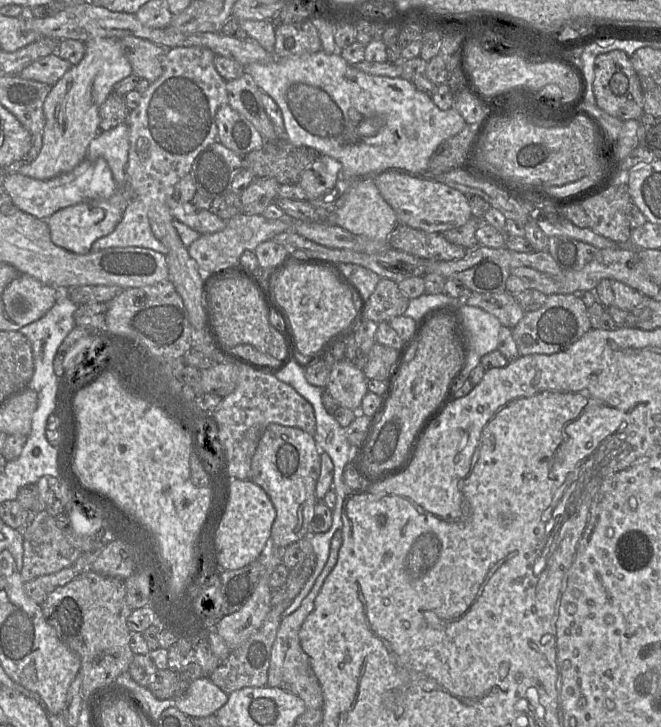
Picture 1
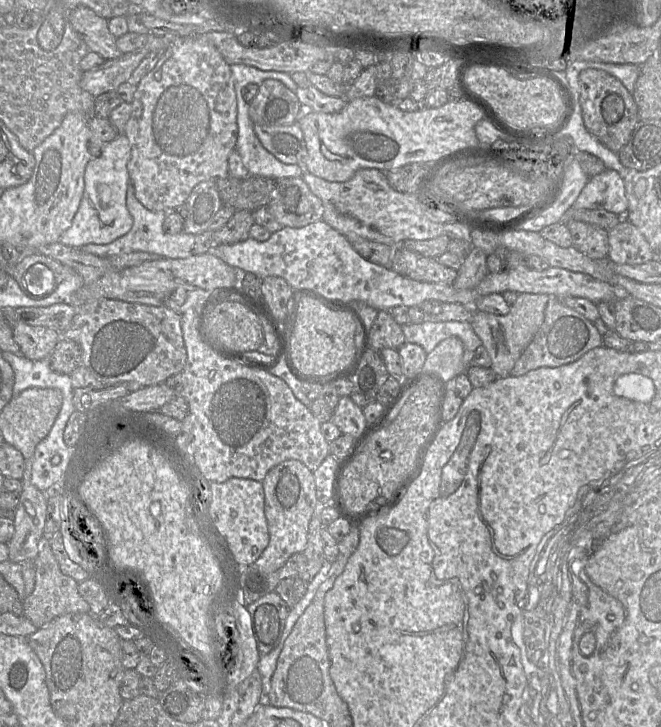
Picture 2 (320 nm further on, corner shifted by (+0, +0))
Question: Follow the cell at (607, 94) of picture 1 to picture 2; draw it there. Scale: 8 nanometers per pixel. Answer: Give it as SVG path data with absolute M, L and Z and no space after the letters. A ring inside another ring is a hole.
M585 69L579 75L580 106L587 131L609 150L618 153L629 141L639 122L638 108L625 86L600 69Z

